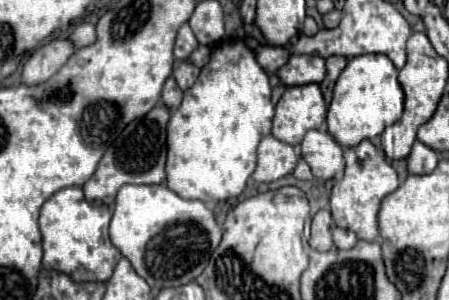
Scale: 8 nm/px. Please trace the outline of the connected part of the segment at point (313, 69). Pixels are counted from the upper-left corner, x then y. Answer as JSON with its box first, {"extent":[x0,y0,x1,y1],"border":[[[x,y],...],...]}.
{"extent":[277,54,325,86],"border":[[[291,54],[287,64],[277,70],[277,76],[283,86],[301,86],[311,82],[321,82],[325,76],[325,60],[319,56]]]}

